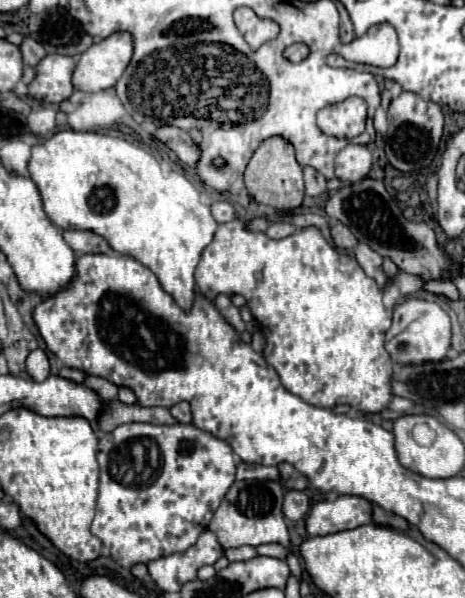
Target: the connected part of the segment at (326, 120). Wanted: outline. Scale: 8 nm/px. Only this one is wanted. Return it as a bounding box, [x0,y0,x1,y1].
[317,97,367,139]

